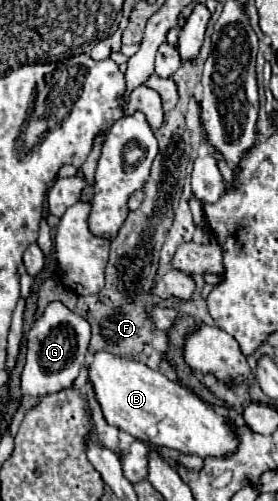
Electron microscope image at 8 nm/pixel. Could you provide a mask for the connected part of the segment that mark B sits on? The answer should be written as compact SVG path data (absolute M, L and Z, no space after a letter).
M97 351L93 353L93 361L87 365L87 371L105 421L127 431L135 439L153 441L153 445L197 455L201 459L231 455L237 449L237 437L231 431L227 417L219 415L189 389L177 381L169 381L145 363Z

